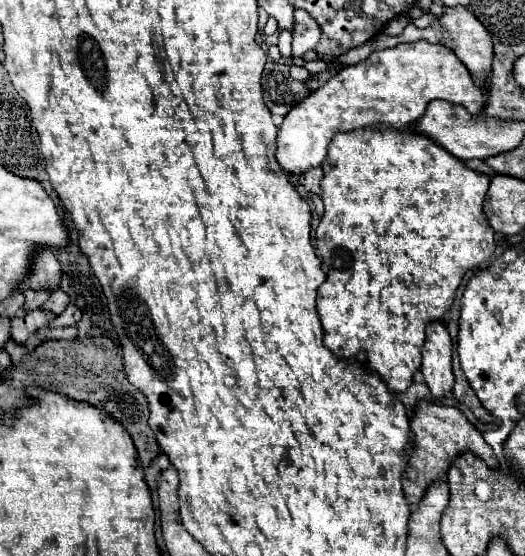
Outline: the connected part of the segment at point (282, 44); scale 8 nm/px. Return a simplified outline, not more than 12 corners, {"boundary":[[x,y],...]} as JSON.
{"boundary":[[280,32],[278,48],[282,56],[292,56],[292,34]]}

